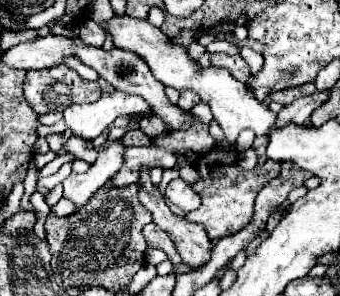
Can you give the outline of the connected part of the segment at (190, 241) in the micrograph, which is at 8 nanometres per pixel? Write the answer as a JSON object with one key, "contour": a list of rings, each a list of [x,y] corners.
{"contour":[[[139,170],[139,200],[141,204],[153,214],[153,222],[169,234],[175,248],[181,254],[181,260],[189,266],[201,266],[209,258],[211,240],[207,238],[207,232],[201,224],[187,222],[185,218],[173,214],[165,200],[161,198],[157,186],[153,186],[149,178],[149,170]]]}

